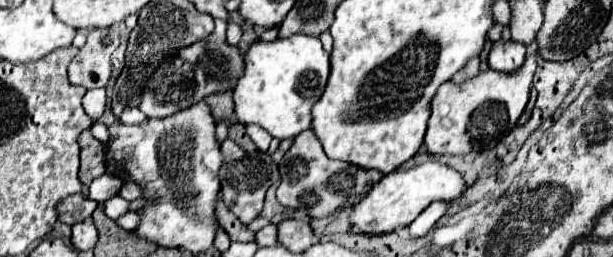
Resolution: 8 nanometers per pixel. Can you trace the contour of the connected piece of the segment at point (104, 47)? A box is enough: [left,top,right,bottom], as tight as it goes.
[68,26,120,88]

